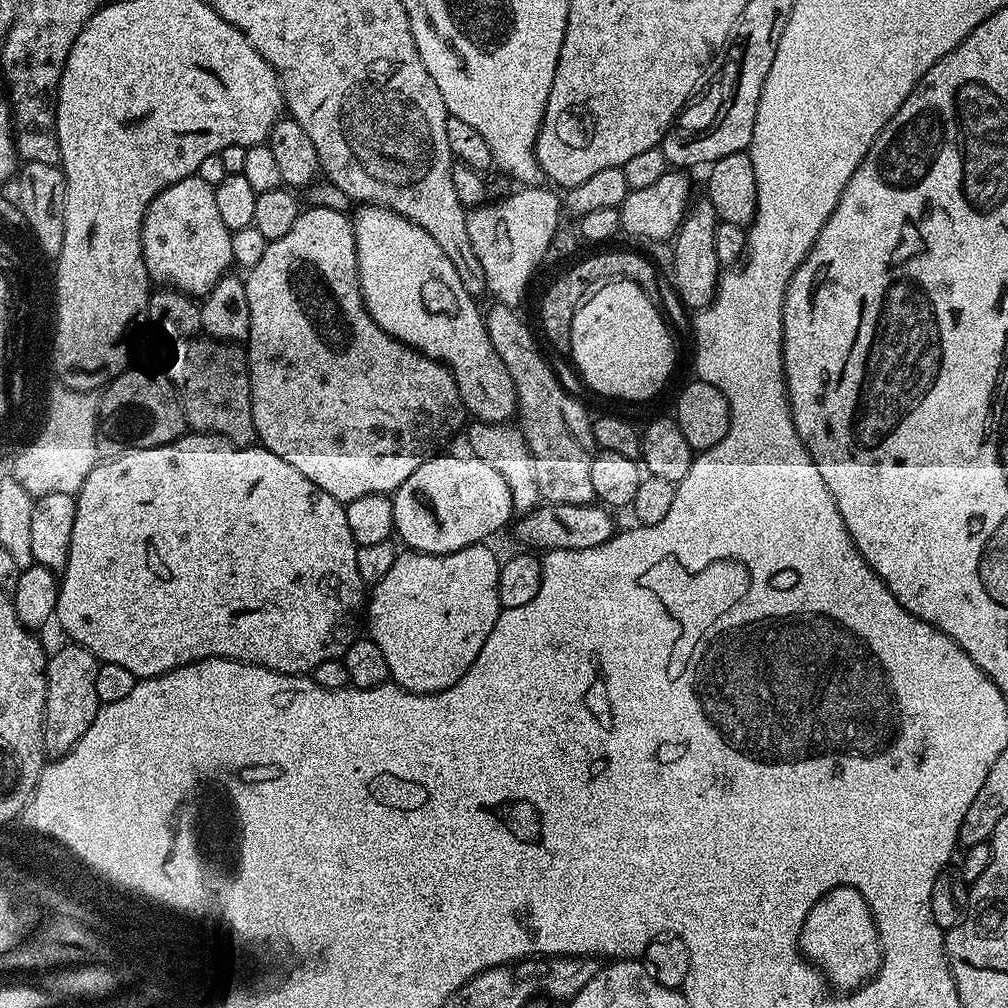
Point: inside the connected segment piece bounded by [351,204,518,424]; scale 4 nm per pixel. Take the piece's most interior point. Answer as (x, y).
(411, 291)

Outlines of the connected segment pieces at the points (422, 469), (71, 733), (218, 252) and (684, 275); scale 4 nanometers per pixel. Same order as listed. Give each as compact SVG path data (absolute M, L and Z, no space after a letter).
M433 454L427 460L422 462L422 466L418 466L418 470L414 470L414 474L410 474L410 478L406 478L406 482L402 482L402 486L398 486L398 490L392 496L392 505L394 506L394 532L398 537L399 543L405 549L413 552L429 552L435 556L445 556L451 552L457 552L463 548L468 548L472 544L485 543L495 532L500 532L504 527L511 525L514 520L514 509L512 506L512 495L510 494L510 486L506 486L506 478L502 478L502 474L498 474L498 470L494 470L494 466L490 466L490 462L482 462L482 458L471 454L463 454L464 456L440 456L444 454Z
M65 643L64 648L48 656L46 710L44 711L44 755L59 758L66 755L84 737L102 705L98 698L98 661L84 648Z
M195 175L162 190L152 199L144 215L142 235L146 270L157 285L203 298L233 267L232 233L218 214L215 193L213 185Z
M707 198L693 199L688 206L688 213L676 232L672 244L672 284L680 295L680 300L691 310L705 308L716 296L716 286L720 283L722 265L714 250L714 230L718 217L712 201Z

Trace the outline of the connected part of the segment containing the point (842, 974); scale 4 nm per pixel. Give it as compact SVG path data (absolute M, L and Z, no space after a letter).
M831 888L818 903L813 904L810 914L804 919L800 950L823 973L827 983L836 987L833 989L851 990L868 983L880 968L880 931L872 917L872 907L864 901L863 894L857 888Z

